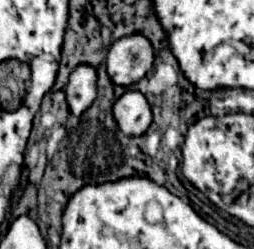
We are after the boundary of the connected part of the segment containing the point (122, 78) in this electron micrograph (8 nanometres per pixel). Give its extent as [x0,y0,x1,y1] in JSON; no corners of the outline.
[107,34,153,86]

